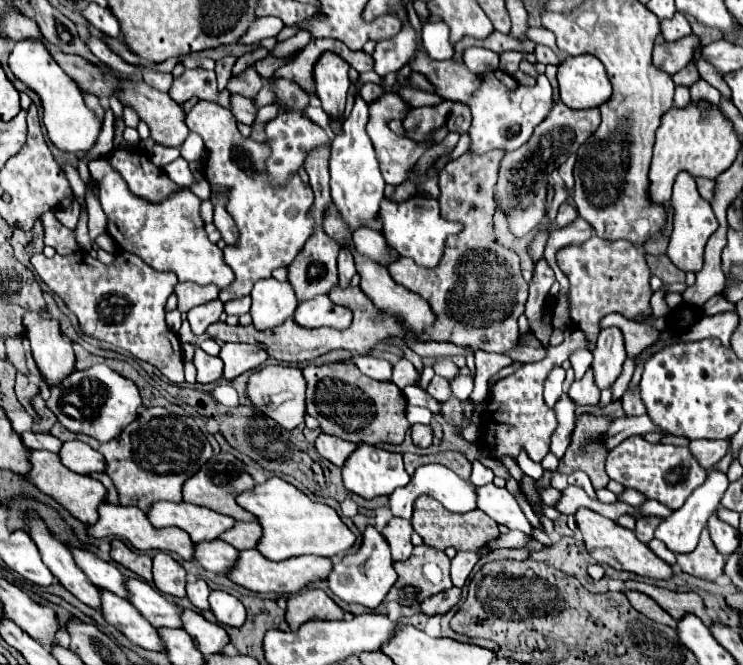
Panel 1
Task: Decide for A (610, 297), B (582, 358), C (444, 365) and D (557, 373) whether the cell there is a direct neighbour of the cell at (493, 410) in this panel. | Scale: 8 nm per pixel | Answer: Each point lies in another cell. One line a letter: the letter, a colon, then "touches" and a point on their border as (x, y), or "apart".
A: touches (583, 331)
B: touches (577, 350)
C: apart
D: touches (543, 386)

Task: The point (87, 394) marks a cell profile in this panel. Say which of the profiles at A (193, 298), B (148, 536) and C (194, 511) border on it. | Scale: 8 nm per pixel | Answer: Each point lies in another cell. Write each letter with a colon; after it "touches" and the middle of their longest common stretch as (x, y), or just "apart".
A: apart
B: apart
C: apart

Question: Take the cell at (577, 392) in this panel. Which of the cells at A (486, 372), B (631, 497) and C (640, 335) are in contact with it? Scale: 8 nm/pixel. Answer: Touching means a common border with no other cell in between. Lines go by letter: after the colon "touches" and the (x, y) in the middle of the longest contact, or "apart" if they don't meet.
A: apart
B: apart
C: apart

